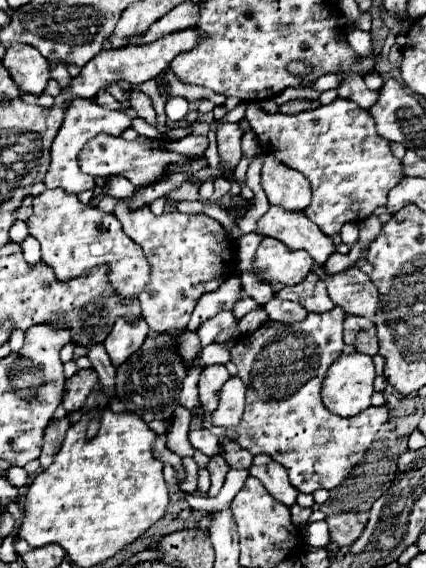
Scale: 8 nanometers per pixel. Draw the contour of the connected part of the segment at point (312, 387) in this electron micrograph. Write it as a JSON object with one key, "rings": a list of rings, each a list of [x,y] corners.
{"rings":[[[341,306],[325,314],[307,314],[303,322],[295,324],[267,320],[259,330],[241,336],[231,348],[231,362],[247,386],[247,402],[239,426],[229,430],[229,436],[251,454],[265,452],[283,464],[291,484],[305,494],[339,486],[389,416],[387,406],[371,406],[355,418],[341,418],[321,402],[323,378],[345,346],[343,320]]]}

